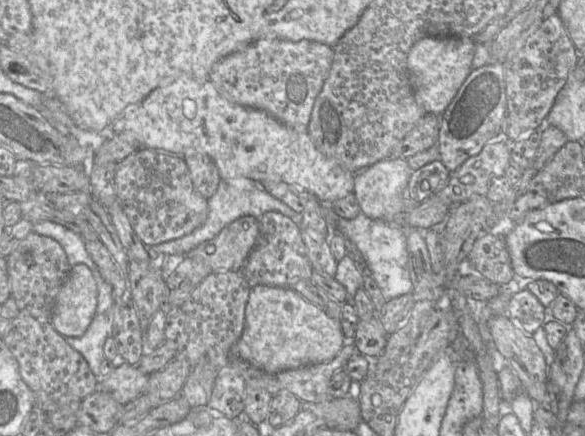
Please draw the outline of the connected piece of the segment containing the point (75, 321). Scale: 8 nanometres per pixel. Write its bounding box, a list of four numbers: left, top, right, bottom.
[50,266,97,337]

